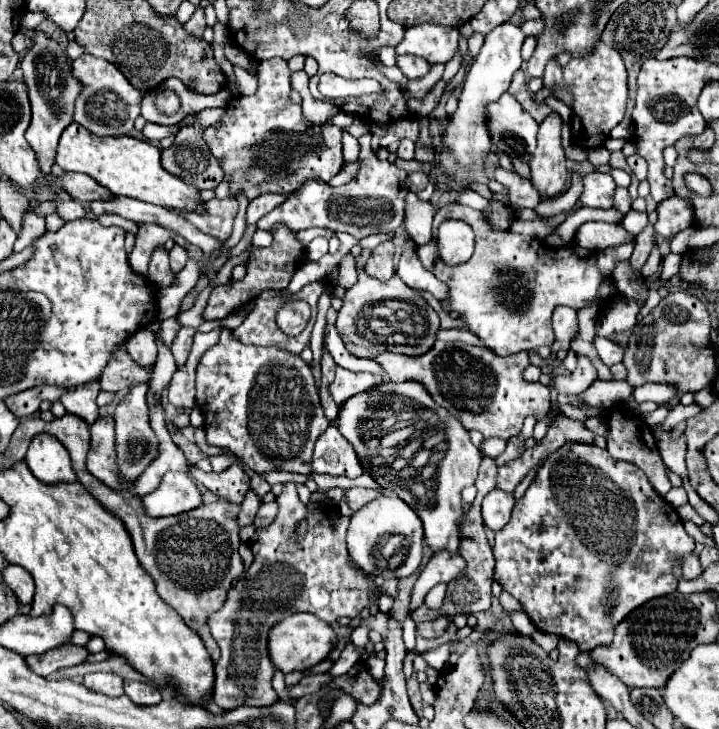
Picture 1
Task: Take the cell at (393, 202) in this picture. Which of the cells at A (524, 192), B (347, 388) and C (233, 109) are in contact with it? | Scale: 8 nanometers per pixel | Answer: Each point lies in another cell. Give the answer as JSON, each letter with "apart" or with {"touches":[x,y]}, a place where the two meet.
{"A":"apart","B":"apart","C":{"touches":[306,181]}}

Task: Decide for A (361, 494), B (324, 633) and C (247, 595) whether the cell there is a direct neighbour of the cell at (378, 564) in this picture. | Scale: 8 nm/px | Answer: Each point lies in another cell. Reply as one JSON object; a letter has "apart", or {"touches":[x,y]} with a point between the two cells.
{"A":{"touches":[370,501]},"B":"apart","C":{"touches":[345,540]}}

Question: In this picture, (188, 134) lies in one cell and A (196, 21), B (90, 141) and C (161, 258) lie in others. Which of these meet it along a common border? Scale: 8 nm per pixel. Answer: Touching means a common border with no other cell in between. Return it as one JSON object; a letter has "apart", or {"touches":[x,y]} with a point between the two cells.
{"A":"apart","B":{"touches":[175,175]},"C":"apart"}

